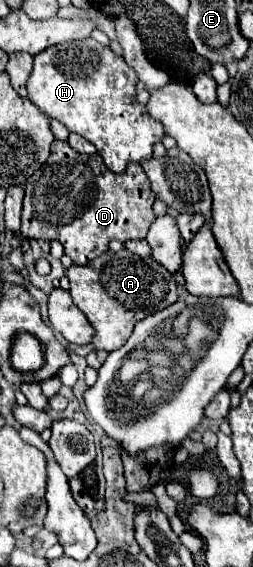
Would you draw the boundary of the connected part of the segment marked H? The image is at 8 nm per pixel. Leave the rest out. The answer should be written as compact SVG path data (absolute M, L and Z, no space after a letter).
M83 39L53 45L37 53L27 91L41 113L91 141L107 169L123 173L129 163L151 159L153 145L165 137L163 125L143 113L139 103L135 103L135 83L135 71L119 55L93 39Z

